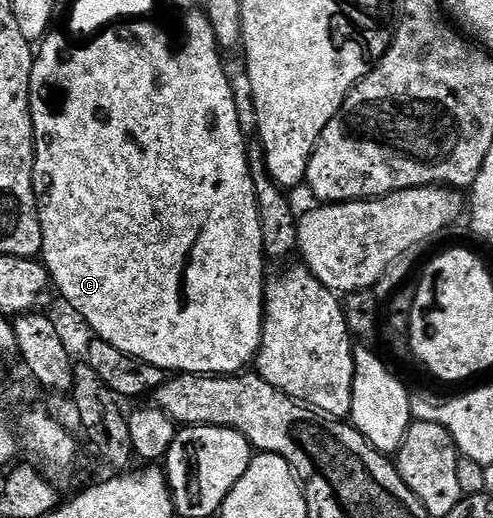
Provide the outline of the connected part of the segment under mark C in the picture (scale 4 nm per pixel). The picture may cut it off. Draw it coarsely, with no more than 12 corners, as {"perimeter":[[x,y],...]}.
{"perimeter":[[208,18],[30,76],[41,261],[175,374],[263,345],[261,220]]}

